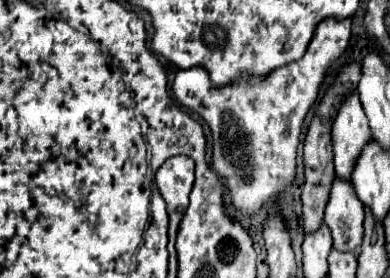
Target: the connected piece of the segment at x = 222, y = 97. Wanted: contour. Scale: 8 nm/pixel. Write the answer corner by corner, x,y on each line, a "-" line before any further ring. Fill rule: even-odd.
325,18
317,24
315,34
307,46
307,52
295,60
293,64
287,64
283,68
275,68
275,72
269,72
267,76
249,76
243,74
239,80
215,88
209,80
209,74
203,66
179,70
173,82
173,94
175,98
195,114
199,114
213,132
213,170
225,180
235,208
239,208
243,214
251,216
259,212
263,206
271,206
277,200
277,194
291,186
295,178
295,158
297,158
297,146
301,136
303,118
309,112
311,104
317,100
319,86
325,78
325,70
345,52
351,38
351,20
337,20
337,18

